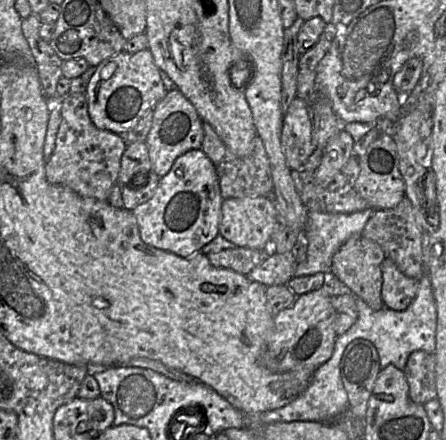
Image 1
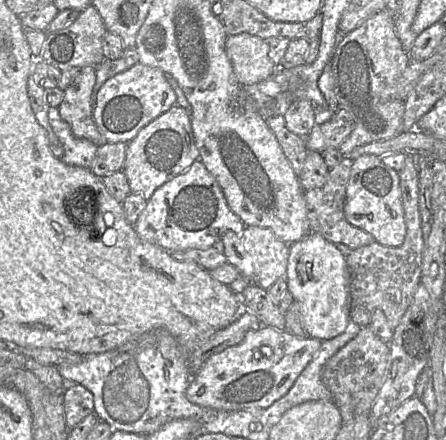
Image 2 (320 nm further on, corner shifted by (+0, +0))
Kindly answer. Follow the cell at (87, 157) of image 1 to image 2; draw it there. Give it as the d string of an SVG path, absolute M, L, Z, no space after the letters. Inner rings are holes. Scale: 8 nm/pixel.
M96 67L81 68L80 74L64 90L64 97L58 106L61 118L67 122L73 135L87 139L96 146L106 143L93 118L93 88L96 83Z

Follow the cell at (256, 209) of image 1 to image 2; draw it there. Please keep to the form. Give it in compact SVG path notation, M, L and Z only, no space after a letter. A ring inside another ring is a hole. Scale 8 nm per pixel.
M245 226L242 232L226 231L221 237L224 255L228 263L235 266L242 277L268 290L278 279L285 278L289 257L289 246L267 228Z

